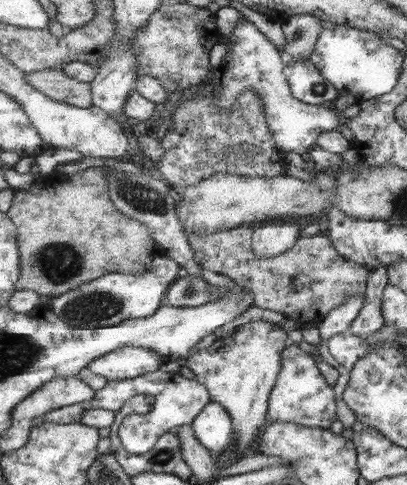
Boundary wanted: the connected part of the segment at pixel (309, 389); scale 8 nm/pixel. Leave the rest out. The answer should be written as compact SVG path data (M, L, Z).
M289 344L283 352L281 370L275 389L270 395L266 426L277 422L291 422L306 427L331 428L331 424L337 421L337 396L319 369L315 356L301 350L298 345Z

